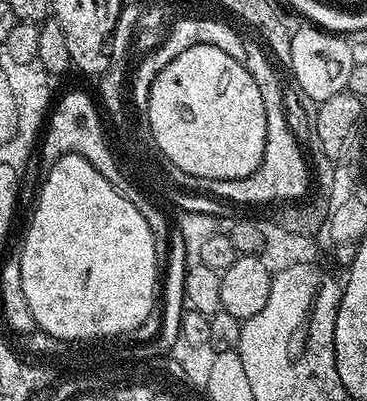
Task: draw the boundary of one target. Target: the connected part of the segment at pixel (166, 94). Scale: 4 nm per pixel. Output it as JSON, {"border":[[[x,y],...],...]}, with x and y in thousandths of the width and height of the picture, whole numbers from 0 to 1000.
{"border":[[[510,112],[490,120],[474,147],[455,155],[450,170],[417,197],[403,242],[403,314],[409,317],[417,347],[425,349],[428,367],[490,419],[493,431],[537,436],[559,446],[657,446],[678,439],[711,406],[711,387],[722,377],[722,257],[711,257],[711,229],[700,222],[700,209],[689,202],[689,187],[673,175],[670,160],[649,140],[616,132],[602,117],[578,112]]]}

